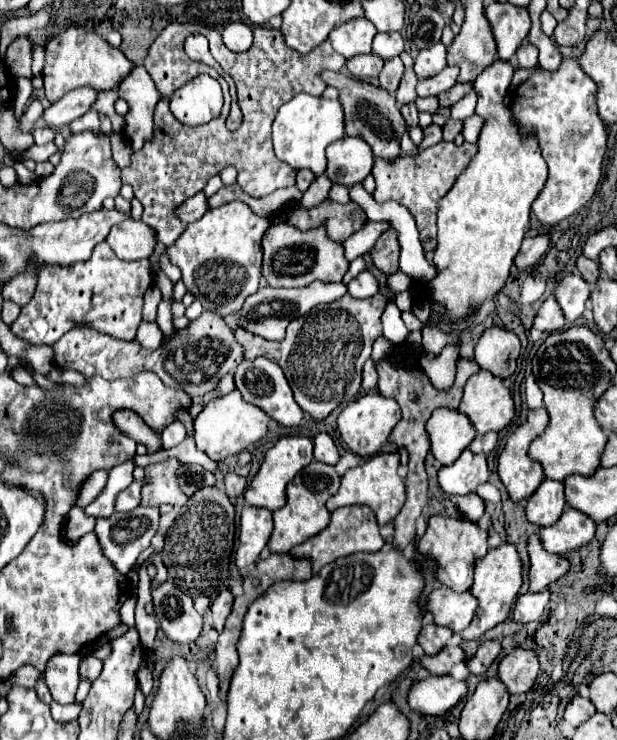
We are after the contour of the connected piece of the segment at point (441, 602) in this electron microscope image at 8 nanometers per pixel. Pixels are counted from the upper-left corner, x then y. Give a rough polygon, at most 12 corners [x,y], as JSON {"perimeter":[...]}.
{"perimeter":[[447,586],[427,596],[425,610],[437,626],[461,632],[475,616],[469,592]]}

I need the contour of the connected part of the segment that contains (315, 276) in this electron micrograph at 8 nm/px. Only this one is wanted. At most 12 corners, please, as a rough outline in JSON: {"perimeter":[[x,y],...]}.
{"perimeter":[[287,222],[263,236],[271,288],[341,282],[343,244]]}

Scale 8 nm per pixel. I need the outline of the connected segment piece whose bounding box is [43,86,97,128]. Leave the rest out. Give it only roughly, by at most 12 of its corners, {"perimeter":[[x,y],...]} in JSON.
{"perimeter":[[71,90],[43,112],[49,128],[73,122],[89,112],[97,90]]}

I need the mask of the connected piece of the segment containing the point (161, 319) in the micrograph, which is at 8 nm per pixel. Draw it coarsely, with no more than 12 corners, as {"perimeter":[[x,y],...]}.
{"perimeter":[[161,300],[157,320],[163,334],[175,332],[171,302]]}

